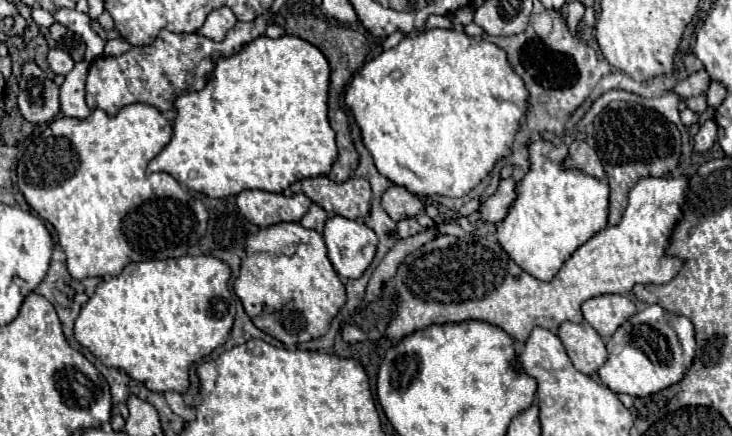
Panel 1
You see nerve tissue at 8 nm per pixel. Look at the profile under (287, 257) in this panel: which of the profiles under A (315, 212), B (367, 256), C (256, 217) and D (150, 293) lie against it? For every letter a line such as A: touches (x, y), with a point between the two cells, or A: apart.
A: touches (309, 228)
B: touches (330, 260)
C: touches (276, 223)
D: touches (235, 297)

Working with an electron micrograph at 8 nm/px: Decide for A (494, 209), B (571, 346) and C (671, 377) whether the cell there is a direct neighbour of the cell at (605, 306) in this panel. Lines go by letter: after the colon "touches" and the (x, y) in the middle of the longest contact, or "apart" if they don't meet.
A: apart
B: touches (594, 329)
C: touches (620, 325)

